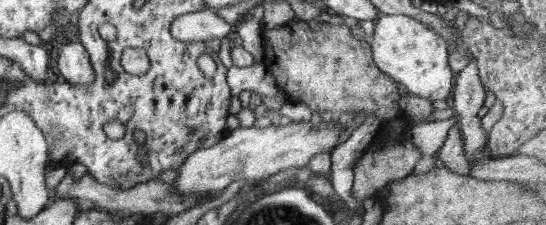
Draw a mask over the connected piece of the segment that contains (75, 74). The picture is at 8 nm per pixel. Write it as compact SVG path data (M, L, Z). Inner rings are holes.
M67 40L60 43L57 68L62 78L72 84L81 84L82 88L92 84L96 73L91 67L88 51L83 44Z

